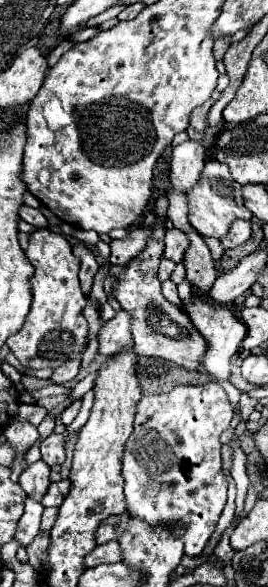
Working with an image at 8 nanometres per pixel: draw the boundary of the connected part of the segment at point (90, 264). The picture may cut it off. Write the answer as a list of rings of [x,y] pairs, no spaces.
[[[75,246],[73,252],[75,252],[75,256],[81,258],[83,278],[81,278],[79,282],[81,282],[81,286],[83,286],[83,292],[89,294],[89,292],[91,292],[91,286],[93,286],[93,278],[95,278],[95,274],[97,274],[99,266],[97,266],[97,262],[95,262],[95,256],[93,256],[85,246]]]

